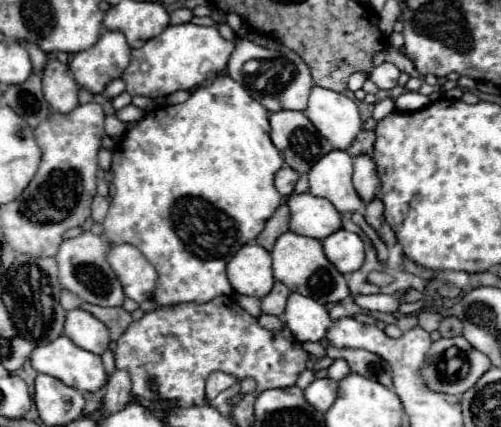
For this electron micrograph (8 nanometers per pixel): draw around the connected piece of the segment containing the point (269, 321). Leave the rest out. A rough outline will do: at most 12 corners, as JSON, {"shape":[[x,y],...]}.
{"shape":[[260,315],[258,323],[268,331],[284,329],[280,317]]}

